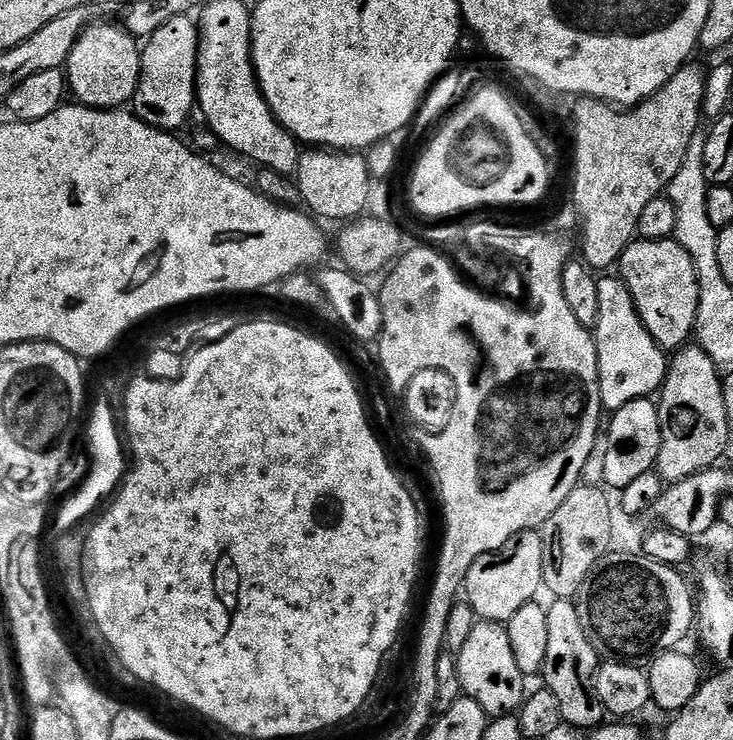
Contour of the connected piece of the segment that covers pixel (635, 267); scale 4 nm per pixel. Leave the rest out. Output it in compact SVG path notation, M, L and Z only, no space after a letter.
M675 238L633 239L620 256L618 279L624 283L626 290L630 290L630 298L634 300L646 330L661 348L679 350L693 339L700 287L690 254L686 254L684 247Z

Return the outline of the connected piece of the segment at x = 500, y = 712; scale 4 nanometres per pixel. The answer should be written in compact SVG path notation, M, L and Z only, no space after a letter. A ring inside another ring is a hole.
M480 620L470 630L466 646L455 653L458 678L463 695L469 696L484 713L490 717L511 716L519 713L526 699L524 684L526 678L518 670L518 661L514 659L514 650L510 650L510 634L503 623L495 620Z

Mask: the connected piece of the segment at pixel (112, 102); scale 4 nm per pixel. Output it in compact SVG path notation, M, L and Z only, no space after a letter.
M93 22L80 33L70 50L66 65L66 84L77 101L89 108L119 109L136 95L140 81L141 45L128 29L116 24Z

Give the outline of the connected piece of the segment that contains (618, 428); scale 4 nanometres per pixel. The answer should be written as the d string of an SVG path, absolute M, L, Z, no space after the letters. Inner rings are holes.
M651 399L626 402L622 410L611 413L606 424L607 453L605 478L603 483L609 489L619 490L630 486L634 478L653 471L656 467L658 450L662 446L662 426L660 409Z

